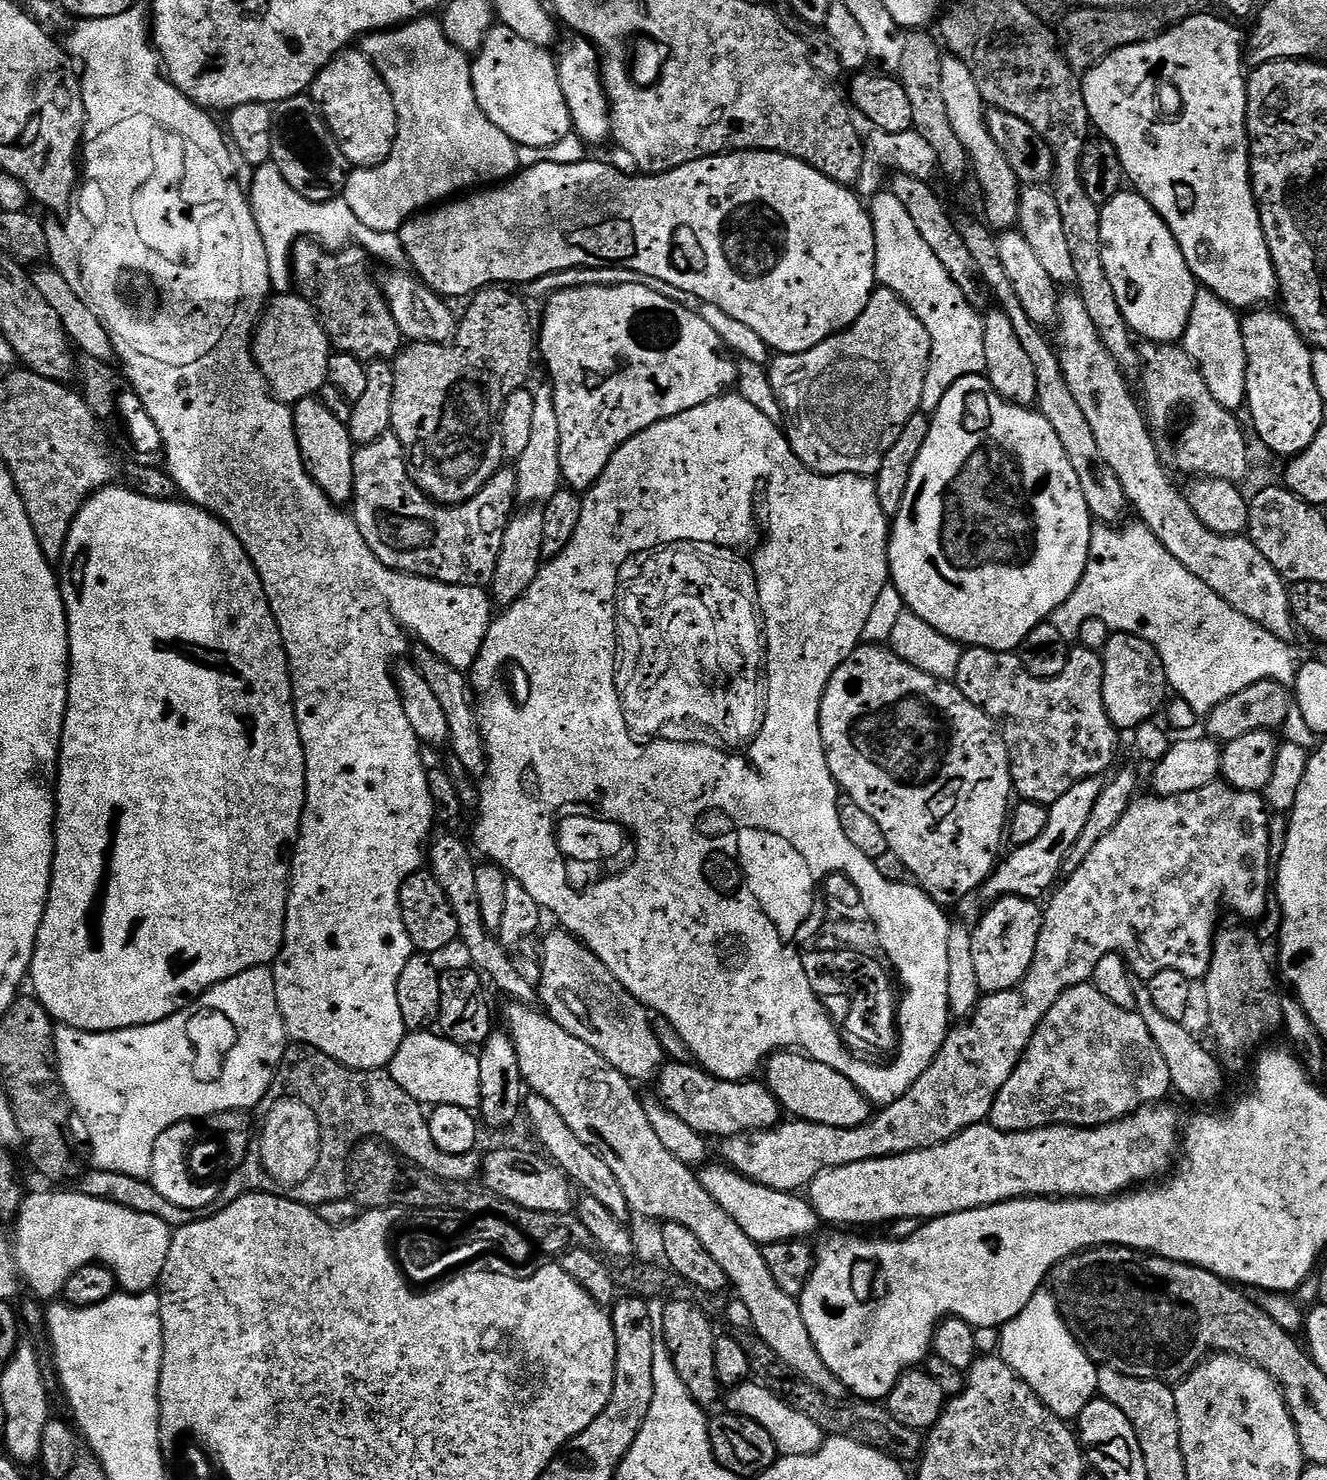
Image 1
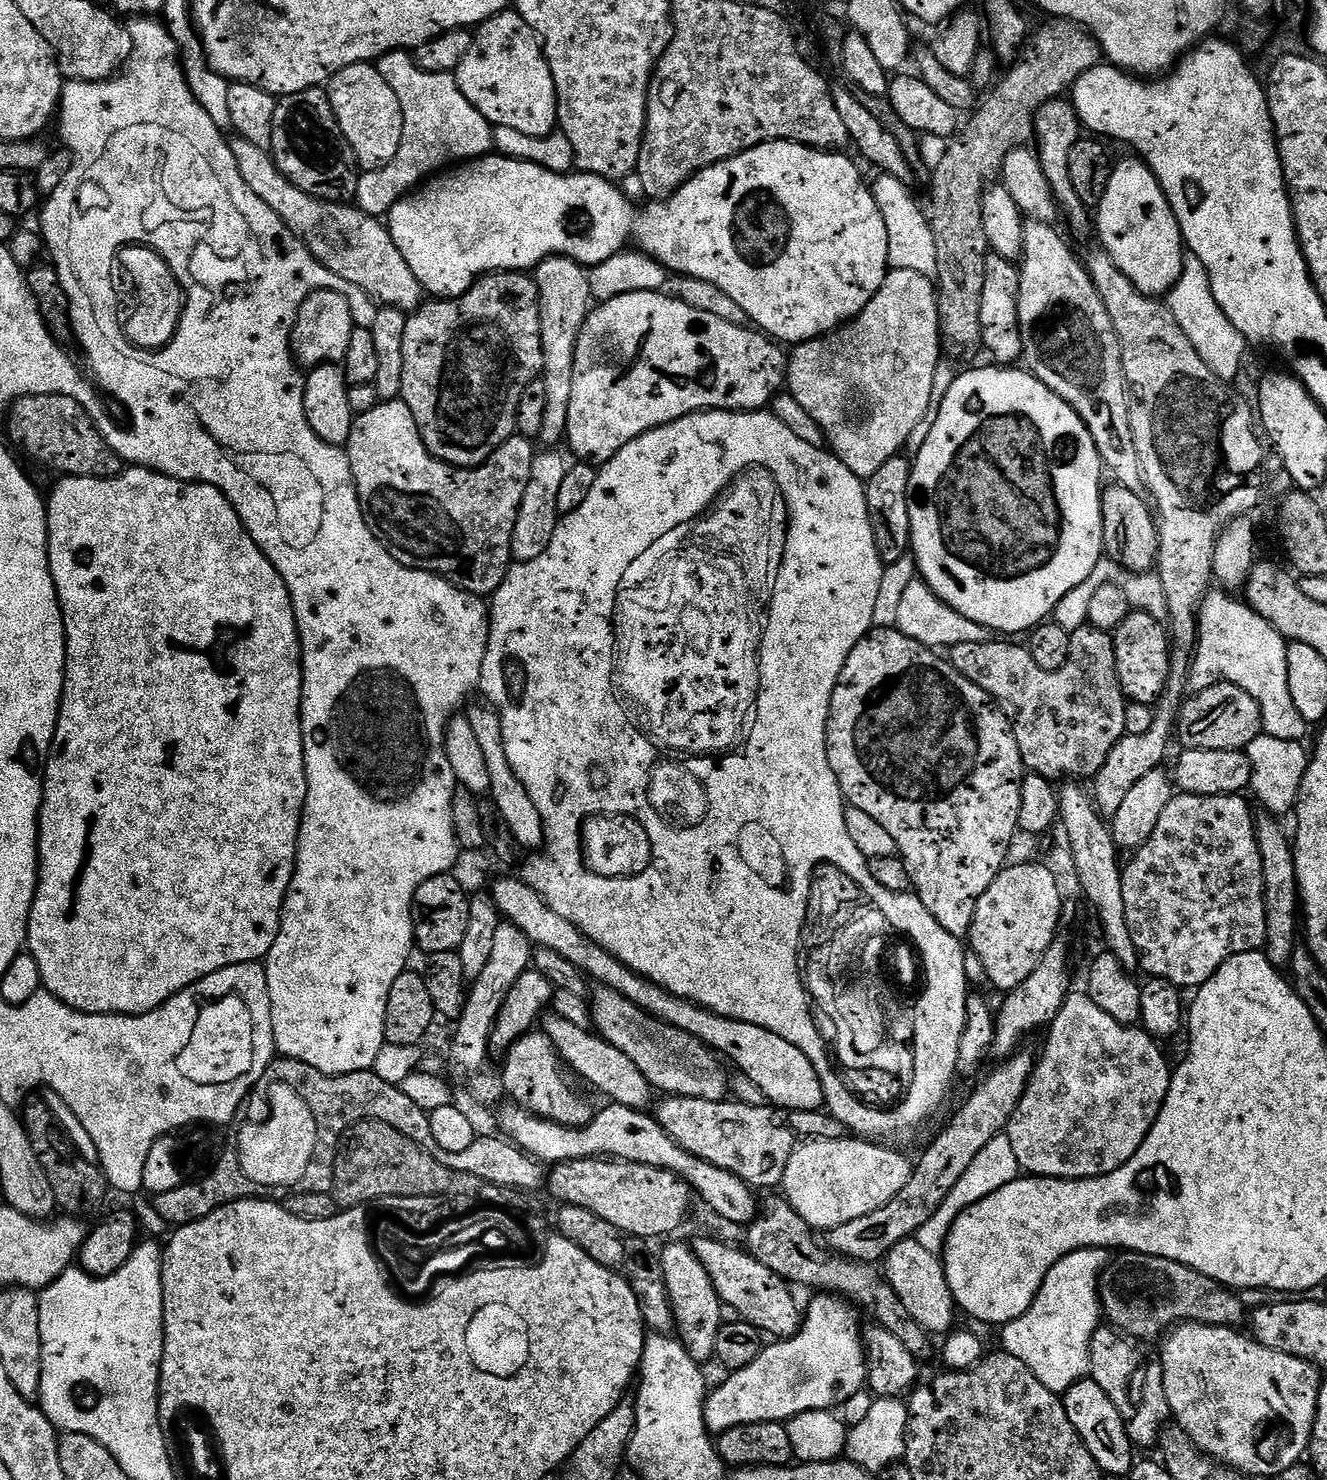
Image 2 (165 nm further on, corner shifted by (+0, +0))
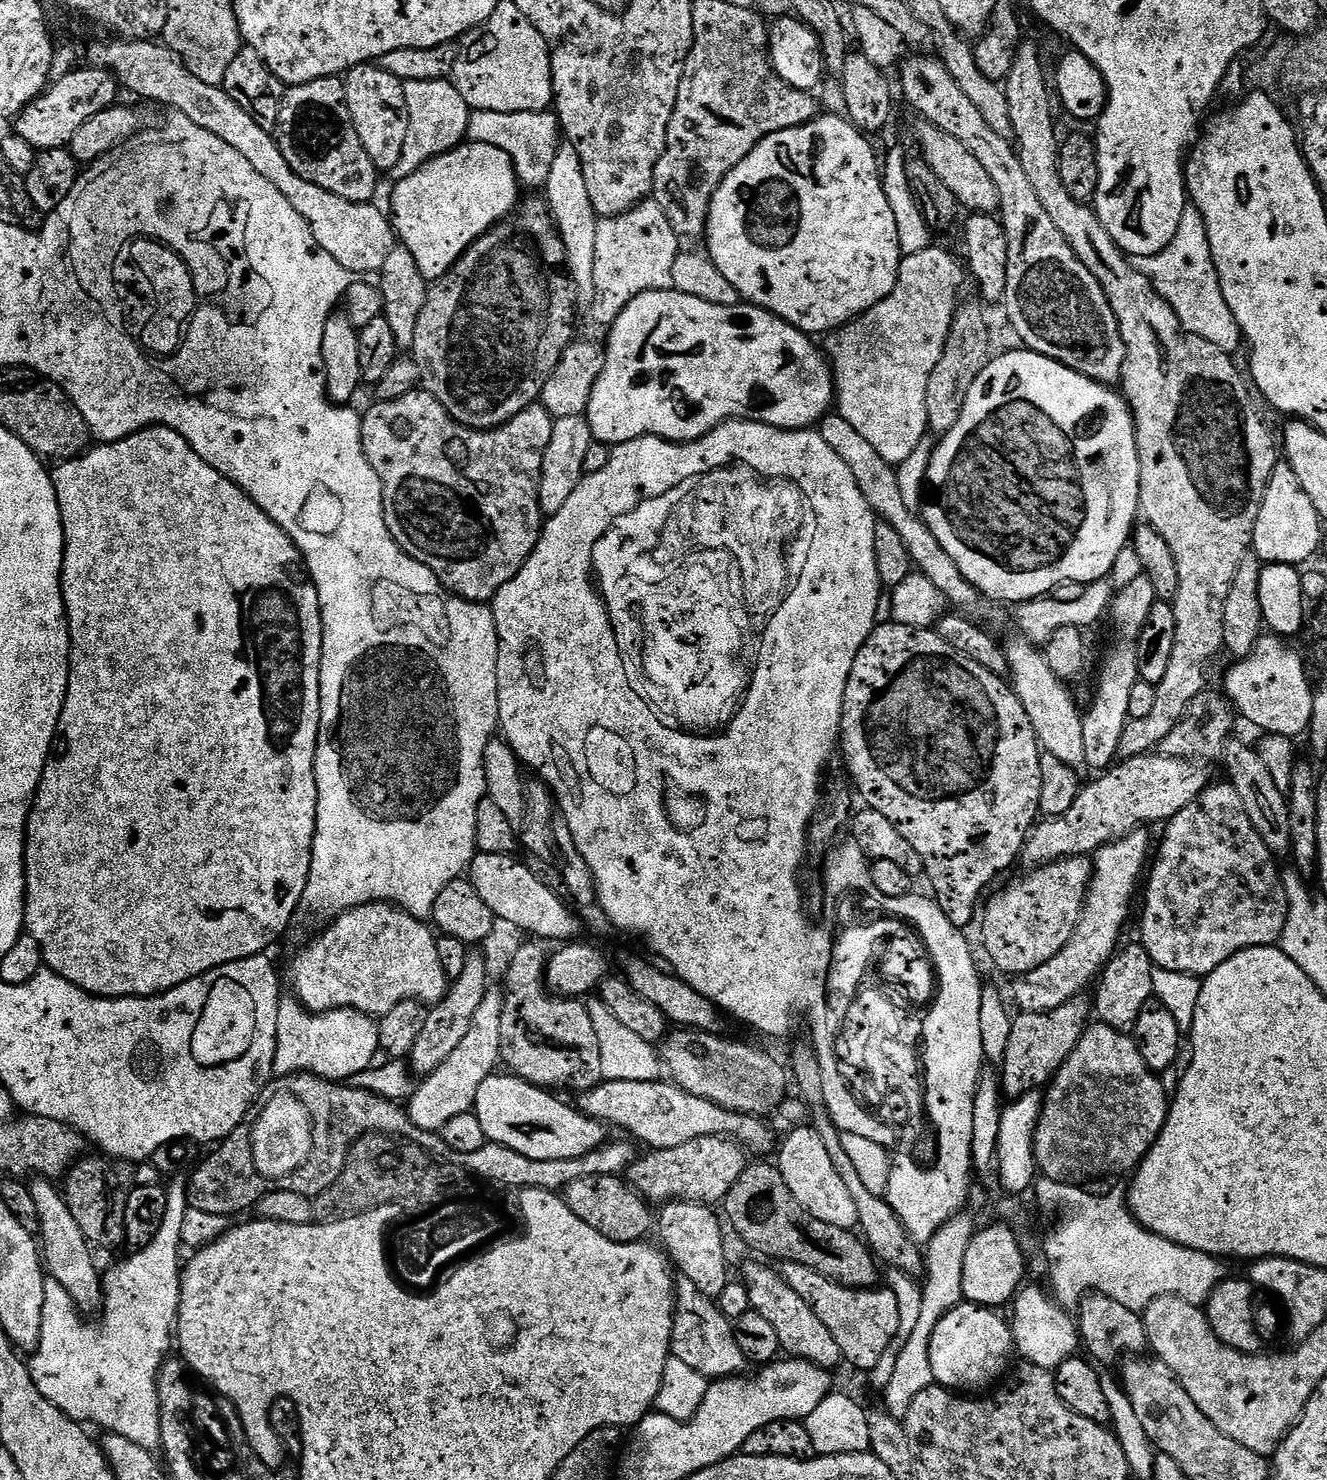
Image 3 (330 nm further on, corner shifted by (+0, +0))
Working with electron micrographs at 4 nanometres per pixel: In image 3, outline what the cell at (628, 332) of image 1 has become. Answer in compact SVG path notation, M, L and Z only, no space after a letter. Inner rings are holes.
M675 290L640 293L624 308L606 334L608 344L604 348L602 374L594 386L586 413L592 439L598 444L615 446L643 436L657 436L663 440L671 440L674 444L687 444L690 440L702 439L728 420L757 420L760 424L769 424L776 429L808 430L819 425L829 415L834 404L836 386L832 383L832 369L827 355L812 341L815 339L809 333L790 326L790 322L778 318L773 312L757 308L754 304L741 302L734 306L714 306L714 302L702 302L702 298L694 298Z

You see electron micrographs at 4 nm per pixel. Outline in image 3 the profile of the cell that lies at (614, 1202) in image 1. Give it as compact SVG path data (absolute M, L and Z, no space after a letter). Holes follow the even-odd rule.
M528 942L512 956L508 964L508 988L504 992L502 1010L502 1046L500 1059L503 1067L511 1075L520 1076L527 1084L538 1088L560 1090L569 1088L573 1094L589 1092L604 1080L602 1074L602 1050L598 1050L598 1034L594 1034L594 1022L590 1022L587 1003L583 999L566 1000L562 996L553 996L544 982L544 973L548 966L549 953L544 952L545 945L540 942Z

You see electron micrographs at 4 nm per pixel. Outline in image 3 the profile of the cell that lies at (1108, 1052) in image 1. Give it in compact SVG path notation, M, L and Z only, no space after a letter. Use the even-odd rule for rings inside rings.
M1099 1022L1089 1026L1082 1034L1078 1046L1074 1046L1070 1058L1066 1058L1066 1062L1056 1072L1056 1076L1052 1079L1051 1084L1047 1085L1046 1091L1043 1093L1040 1106L1040 1121L1034 1136L1034 1154L1036 1155L1036 1166L1039 1175L1054 1178L1054 1182L1084 1186L1087 1185L1087 1180L1096 1180L1099 1176L1120 1176L1123 1172L1129 1171L1128 1173L1131 1173L1139 1168L1140 1161L1152 1149L1156 1139L1160 1137L1160 1131L1168 1117L1170 1092L1169 1089L1168 1092L1164 1089L1164 1084L1160 1080L1163 1079L1157 1073L1152 1072L1150 1066L1146 1066L1146 1058L1142 1058L1139 1043L1128 1032L1119 1032L1118 1029Z

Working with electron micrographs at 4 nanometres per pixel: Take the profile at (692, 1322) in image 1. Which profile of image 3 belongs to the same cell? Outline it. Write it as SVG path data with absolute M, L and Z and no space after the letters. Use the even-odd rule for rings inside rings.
M669 1201L659 1209L658 1232L660 1228L660 1236L664 1239L663 1251L674 1265L675 1271L690 1278L690 1282L694 1282L694 1286L698 1286L698 1290L702 1290L704 1296L720 1298L730 1283L730 1276L728 1276L728 1252L724 1249L725 1225L718 1212L716 1217L716 1212L715 1207L698 1202Z

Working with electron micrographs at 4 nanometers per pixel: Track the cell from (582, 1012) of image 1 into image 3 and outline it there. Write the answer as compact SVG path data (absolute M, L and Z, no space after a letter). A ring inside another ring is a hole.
M672 1030L667 1034L659 1049L663 1067L670 1075L671 1083L698 1098L706 1098L731 1112L740 1112L744 1116L767 1117L784 1100L788 1088L790 1092L790 1072L768 1052L755 1048L752 1044L743 1044L740 1040L723 1040L723 1035L695 1030Z

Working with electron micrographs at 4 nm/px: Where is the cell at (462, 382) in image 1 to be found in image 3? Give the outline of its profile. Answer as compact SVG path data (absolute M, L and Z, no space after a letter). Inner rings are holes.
M543 199L526 200L518 208L521 216L514 214L507 220L500 221L486 235L479 236L467 248L458 263L444 277L429 287L426 304L422 309L422 314L418 317L417 333L414 335L414 344L410 352L420 371L420 383L423 391L429 392L434 398L438 398L438 402L442 402L442 406L446 406L449 414L459 424L467 428L501 428L507 420L512 420L518 414L522 414L522 410L526 410L531 404L537 403L540 399L540 392L546 386L550 374L554 374L564 352L574 343L572 327L576 324L578 293L575 284L572 283L571 275L566 271L568 259L566 258L564 242L560 237L560 229L556 227L556 221Z

